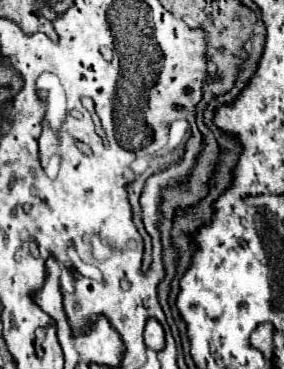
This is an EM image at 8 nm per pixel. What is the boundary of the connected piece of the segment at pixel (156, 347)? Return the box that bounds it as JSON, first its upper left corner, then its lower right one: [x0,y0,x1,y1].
[144,318,165,352]

